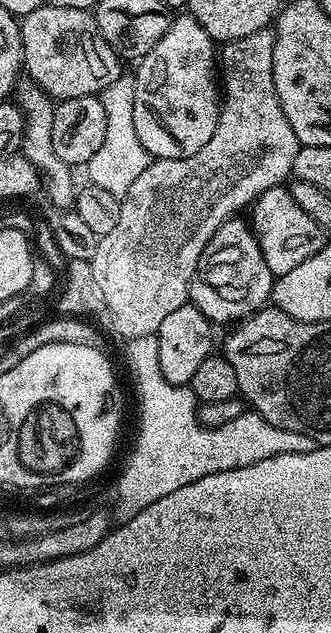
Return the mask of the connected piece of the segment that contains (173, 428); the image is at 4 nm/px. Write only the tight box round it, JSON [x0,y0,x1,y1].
[111,337,315,525]

